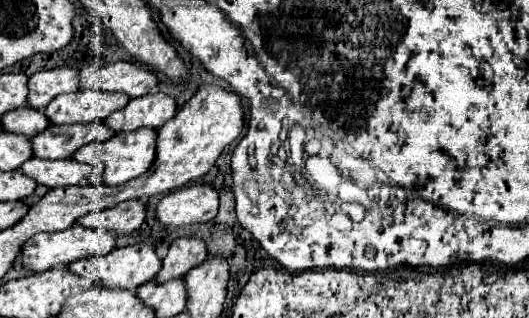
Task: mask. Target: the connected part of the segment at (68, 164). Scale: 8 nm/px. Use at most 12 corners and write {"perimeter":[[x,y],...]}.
{"perimeter":[[28,159],[22,173],[46,187],[80,185],[96,173],[74,159]]}

